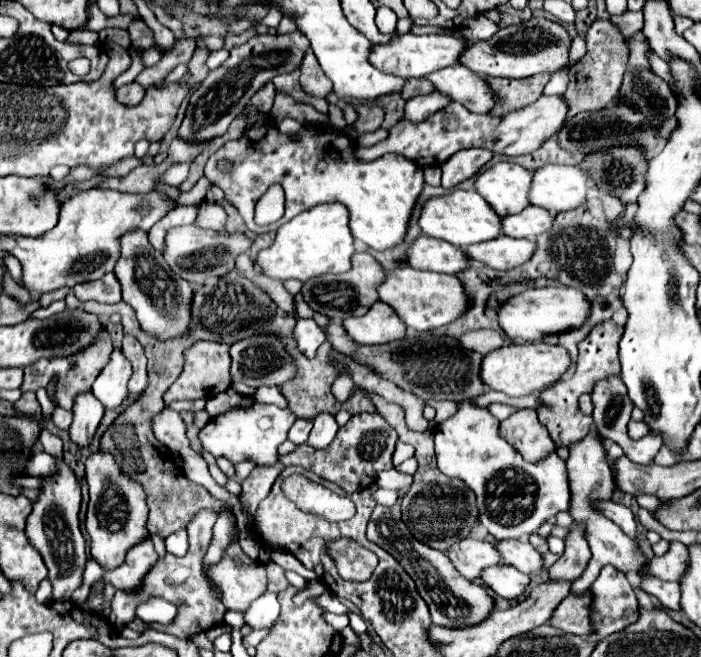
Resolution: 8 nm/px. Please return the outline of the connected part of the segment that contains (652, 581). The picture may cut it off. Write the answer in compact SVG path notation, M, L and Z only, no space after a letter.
M644 578L642 580L644 592L656 596L664 610L680 612L680 586L678 582L662 582L658 578Z

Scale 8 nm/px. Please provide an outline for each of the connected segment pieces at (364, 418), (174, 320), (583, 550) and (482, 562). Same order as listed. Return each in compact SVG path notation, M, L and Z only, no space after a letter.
M360 412L354 414L338 430L334 442L328 448L314 450L312 454L308 454L308 444L300 444L294 452L280 456L280 462L284 466L302 466L330 482L336 482L344 492L356 492L374 484L378 472L392 468L392 454L396 442L398 442L398 434L396 430L392 430L392 426L388 426L386 418L380 418L378 412L374 414Z
M132 230L132 234L120 238L120 262L114 266L114 274L122 286L122 300L136 310L136 318L146 332L166 340L188 330L192 286L172 274L166 262L162 266L162 252L152 248L142 230Z
M574 524L568 536L564 538L564 544L564 554L550 566L548 574L554 580L576 580L584 572L588 558L592 556L588 550L588 542L584 542L584 530L580 530L580 526Z
M464 538L452 544L446 550L446 556L456 566L456 570L468 580L478 578L482 568L500 562L500 554L496 552L496 548L490 542L476 538Z

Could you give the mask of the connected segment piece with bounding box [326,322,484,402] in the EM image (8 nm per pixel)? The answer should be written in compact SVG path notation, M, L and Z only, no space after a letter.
M330 322L326 330L326 338L332 344L332 348L368 368L372 368L380 378L386 378L400 386L402 390L408 390L422 400L464 400L464 398L476 398L484 392L484 384L478 376L482 356L478 352L470 352L460 348L460 344L454 338L448 336L434 336L434 334L416 334L406 336L398 342L378 344L378 346L358 346L352 342L342 328L340 322Z

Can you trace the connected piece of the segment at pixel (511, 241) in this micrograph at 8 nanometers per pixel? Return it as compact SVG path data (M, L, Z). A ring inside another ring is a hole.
M502 234L494 240L468 246L464 254L468 254L468 260L482 262L490 268L510 270L514 266L524 264L532 256L532 250L534 250L534 242L516 240L516 238L508 238Z

